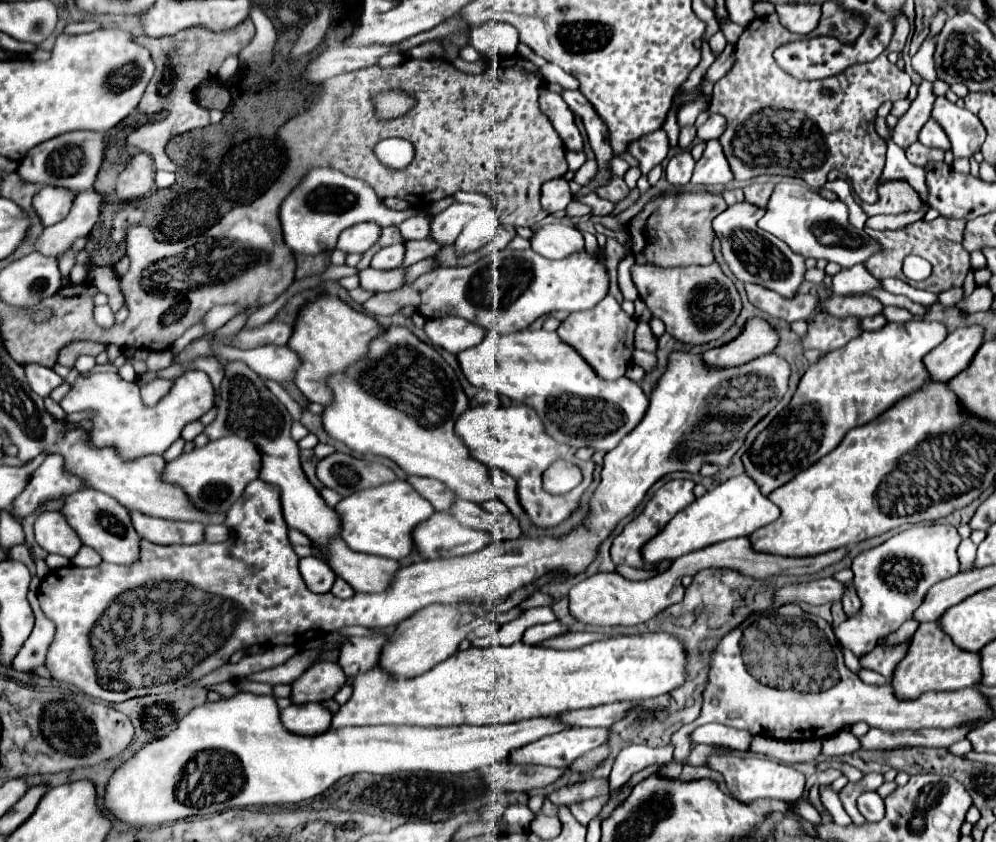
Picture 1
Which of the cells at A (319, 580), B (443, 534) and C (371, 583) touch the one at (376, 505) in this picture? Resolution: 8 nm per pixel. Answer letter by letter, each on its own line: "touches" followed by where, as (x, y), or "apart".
A: apart
B: touches (415, 527)
C: touches (366, 552)

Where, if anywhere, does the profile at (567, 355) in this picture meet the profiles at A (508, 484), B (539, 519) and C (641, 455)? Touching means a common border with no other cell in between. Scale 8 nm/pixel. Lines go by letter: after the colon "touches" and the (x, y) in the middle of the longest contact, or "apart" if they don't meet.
A: apart
B: touches (540, 419)
C: touches (634, 428)

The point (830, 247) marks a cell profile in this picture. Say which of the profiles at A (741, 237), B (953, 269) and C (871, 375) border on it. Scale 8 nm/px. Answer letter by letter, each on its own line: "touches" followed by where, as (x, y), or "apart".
A: touches (777, 237)
B: touches (875, 240)
C: apart

